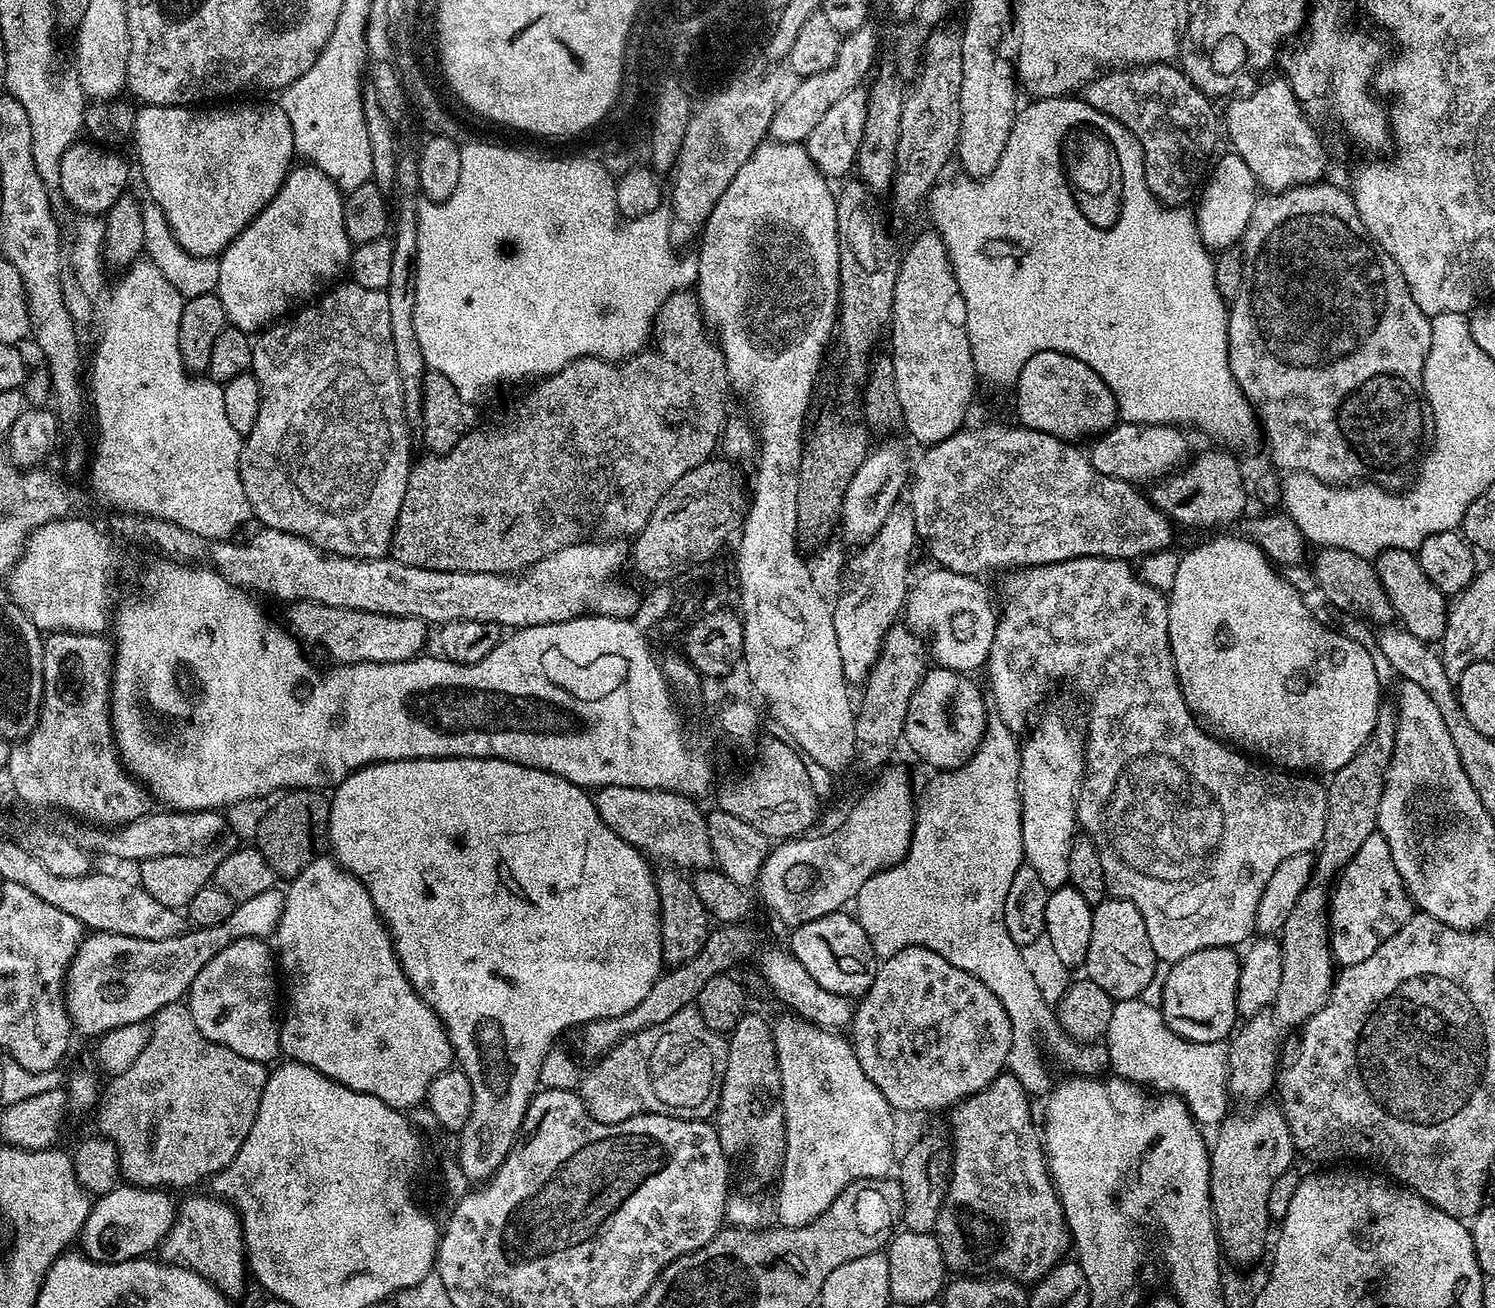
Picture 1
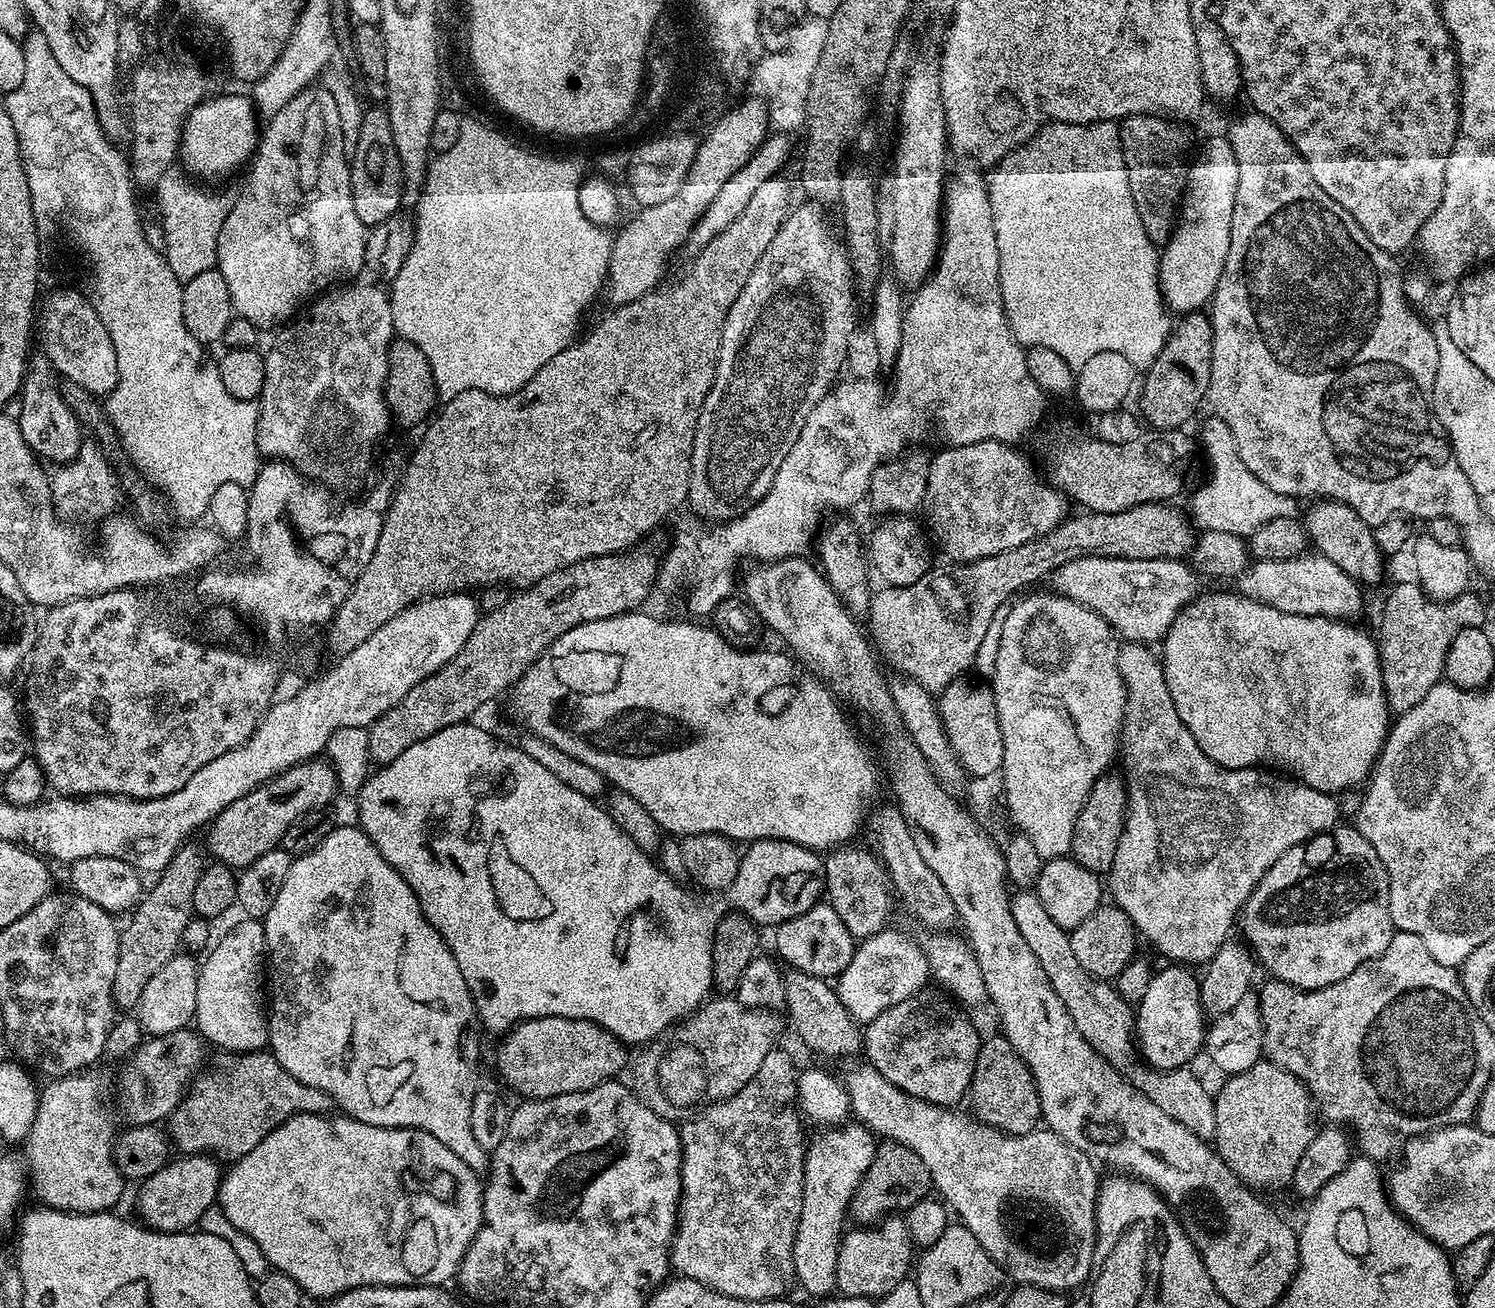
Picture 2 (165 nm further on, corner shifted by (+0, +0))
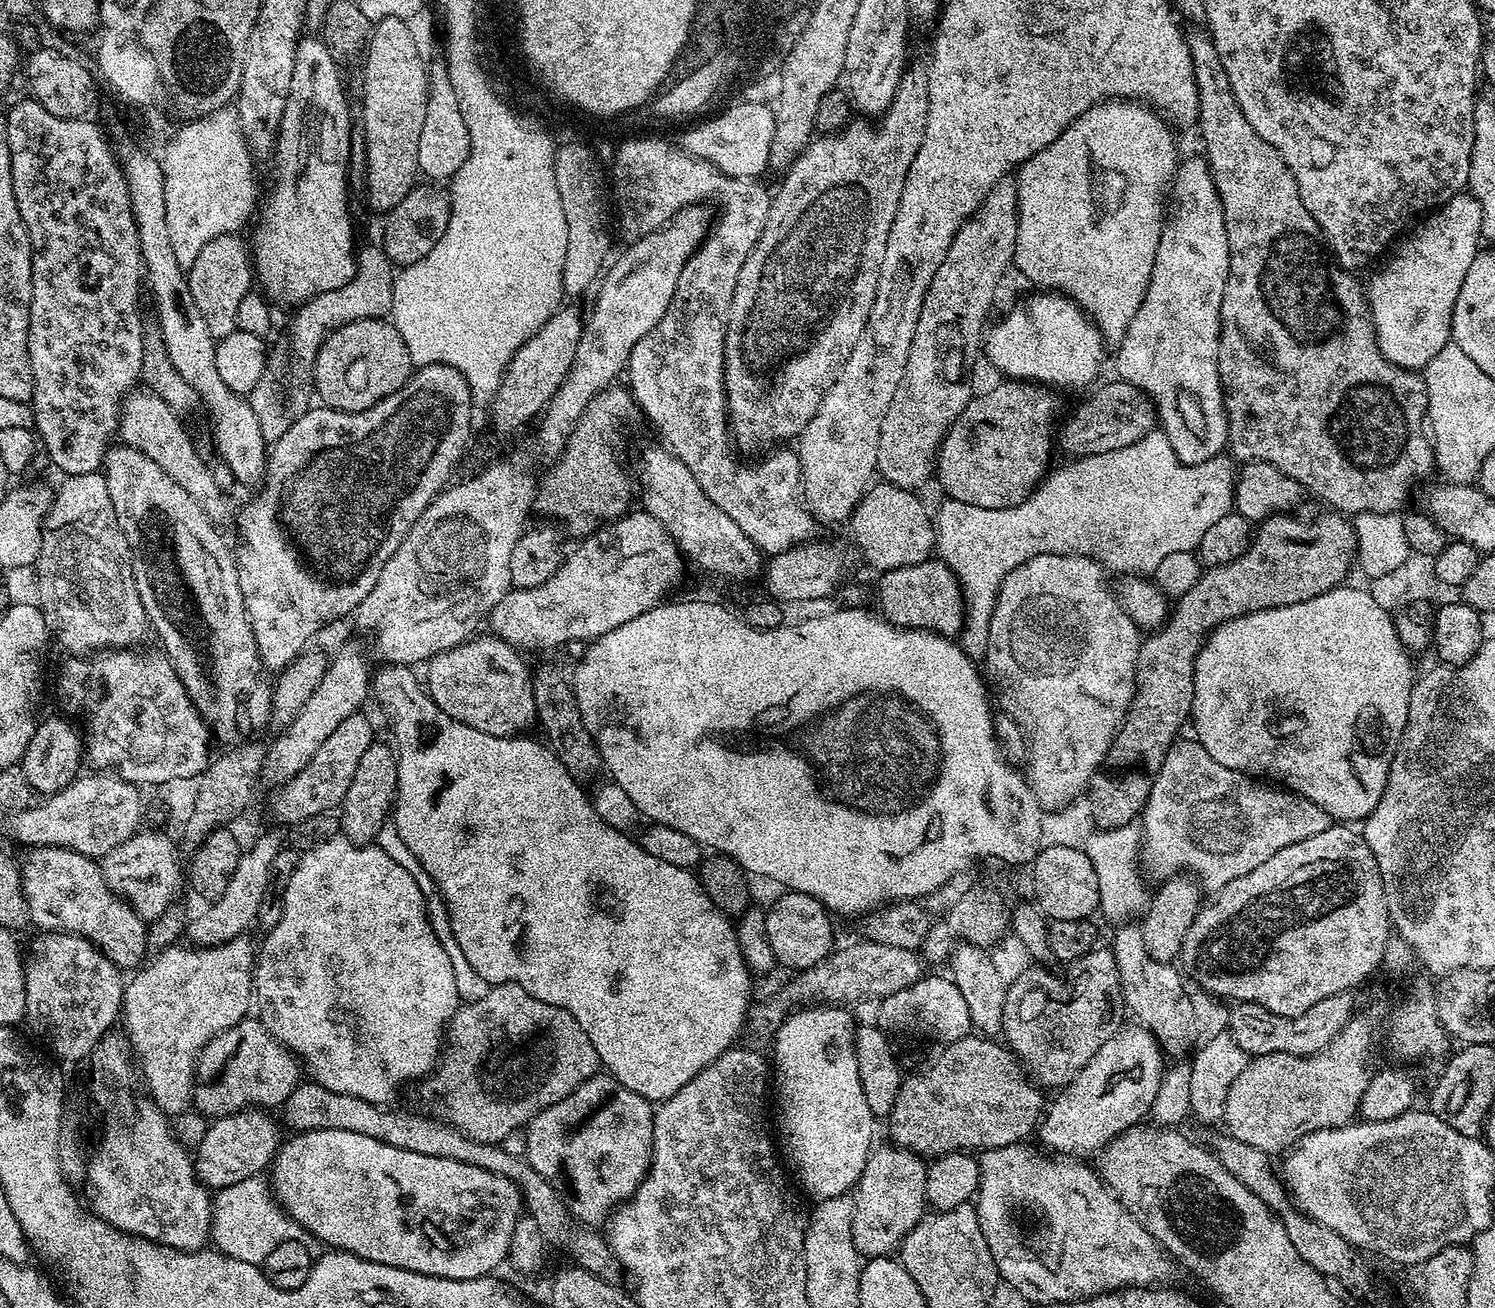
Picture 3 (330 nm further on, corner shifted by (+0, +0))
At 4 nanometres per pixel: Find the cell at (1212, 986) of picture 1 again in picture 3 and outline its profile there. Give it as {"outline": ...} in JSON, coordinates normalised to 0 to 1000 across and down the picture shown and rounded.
{"outline":[[[753,782],[746,788],[745,794],[742,794],[742,797],[740,797],[740,800],[737,800],[737,803],[734,803],[734,806],[732,806],[729,812],[726,812],[725,817],[714,830],[706,836],[706,842],[704,844],[703,842],[700,845],[694,860],[694,869],[696,869],[696,872],[695,874],[699,878],[710,884],[732,885],[738,880],[743,872],[751,868],[754,862],[758,862],[763,859],[770,851],[772,836],[775,836],[775,830],[777,827],[779,819],[780,808],[776,804],[776,798],[762,783]]]}

